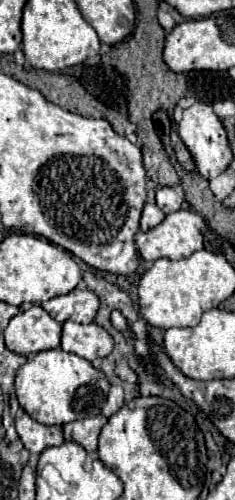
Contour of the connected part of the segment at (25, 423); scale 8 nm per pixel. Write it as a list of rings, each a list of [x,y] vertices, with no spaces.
[[[22,413],[16,419],[16,431],[18,431],[24,447],[30,453],[42,453],[46,447],[64,443],[62,427],[58,427],[58,425],[42,425],[36,419],[32,419],[28,413]]]

